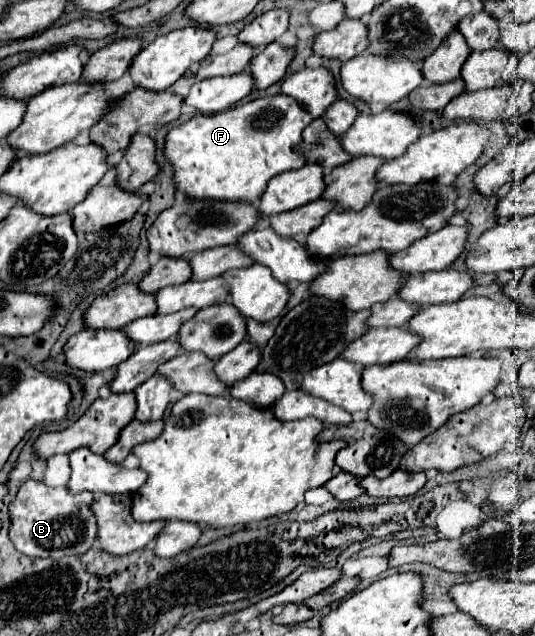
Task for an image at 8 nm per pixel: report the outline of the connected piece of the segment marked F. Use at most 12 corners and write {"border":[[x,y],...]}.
{"border":[[287,94],[193,116],[165,152],[187,198],[259,202],[307,164]]}

